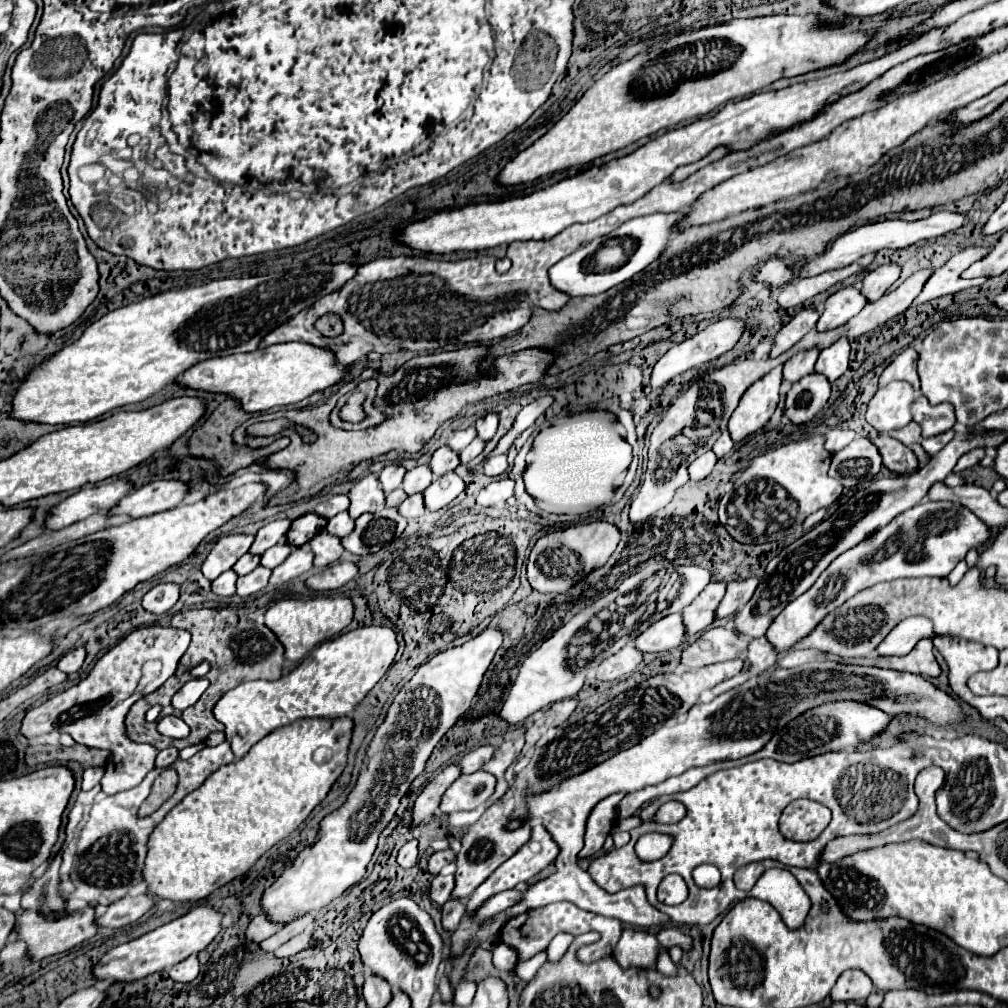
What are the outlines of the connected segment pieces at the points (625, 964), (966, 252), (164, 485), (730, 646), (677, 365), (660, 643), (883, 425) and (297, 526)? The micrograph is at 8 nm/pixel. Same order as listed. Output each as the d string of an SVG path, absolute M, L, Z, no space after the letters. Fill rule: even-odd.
M624 930L614 948L614 958L622 968L650 968L656 962L660 947L652 934L640 930Z
M964 248L962 252L954 254L944 266L934 270L934 274L930 276L930 280L926 282L922 294L914 300L914 304L924 304L928 300L934 300L934 298L940 298L946 294L956 294L956 292L972 288L972 286L982 286L988 280L988 276L974 278L974 280L962 280L960 274L974 262L988 256L990 250L992 248Z
M178 480L150 482L134 492L130 492L128 496L124 496L108 514L110 516L126 514L130 518L152 516L152 514L174 508L176 504L180 504L184 500L186 494L188 494L188 486Z
M712 628L704 632L696 642L684 648L680 664L688 670L696 670L702 666L734 660L740 650L748 646L748 640L738 636L728 628Z
M730 316L730 318L722 318L722 320L718 320L718 322L712 322L706 330L698 332L696 336L692 336L692 338L680 342L680 344L674 344L674 346L656 362L656 366L654 366L654 370L652 370L652 382L650 382L652 388L660 388L660 386L668 384L674 376L678 376L678 374L682 374L682 372L686 372L686 370L690 370L690 368L698 368L698 366L702 366L702 364L706 364L706 362L710 362L710 360L716 360L716 358L720 358L722 354L730 352L730 350L738 344L738 340L742 338L744 330L746 330L744 320Z
M670 614L656 624L652 624L636 640L640 652L666 652L678 648L686 640L686 626L682 614Z
M890 382L888 386L878 388L874 398L868 402L866 420L878 432L890 432L904 428L912 422L912 402L916 392L906 382Z
M304 514L304 516L296 518L290 526L290 532L286 534L288 542L294 546L306 544L308 540L312 540L318 532L322 532L326 528L326 522L328 522L326 518L316 516L316 514Z

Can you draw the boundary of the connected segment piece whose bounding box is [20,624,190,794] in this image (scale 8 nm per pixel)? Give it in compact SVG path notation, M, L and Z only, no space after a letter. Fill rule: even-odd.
M158 624L136 628L110 652L106 652L82 682L66 692L56 694L38 708L32 708L22 720L22 736L32 740L56 730L60 734L70 734L82 746L110 750L112 756L106 762L104 776L100 780L102 792L116 794L134 788L154 768L158 750L154 750L152 746L138 746L130 742L124 736L124 716L136 700L158 690L176 672L176 666L184 656L188 644L188 630L164 628ZM172 636L176 636L176 644L168 650L166 644Z

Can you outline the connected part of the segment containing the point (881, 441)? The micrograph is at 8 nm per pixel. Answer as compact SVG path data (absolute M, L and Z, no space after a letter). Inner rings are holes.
M884 434L880 438L874 438L874 444L878 446L878 450L882 454L882 462L884 462L884 466L888 466L890 472L894 472L898 476L910 476L920 470L914 452L910 448L902 446L898 440Z

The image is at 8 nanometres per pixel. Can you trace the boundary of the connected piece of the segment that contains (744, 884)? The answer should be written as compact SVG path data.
M764 860L764 862L758 862L758 864L750 864L750 866L740 868L740 870L736 872L734 882L736 882L742 890L750 890L750 888L756 884L756 880L760 878L760 874L762 874L764 870L768 870L768 868L774 868L774 866L780 866L780 864L776 864L776 862L772 862L772 860Z

